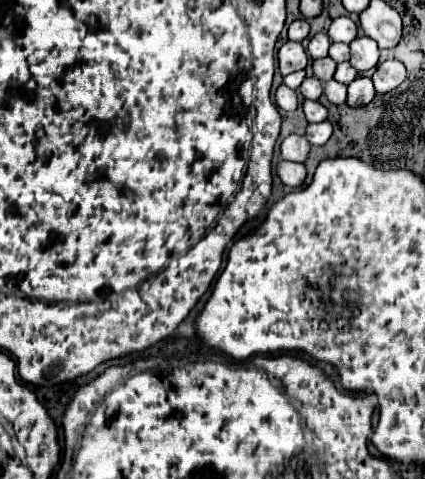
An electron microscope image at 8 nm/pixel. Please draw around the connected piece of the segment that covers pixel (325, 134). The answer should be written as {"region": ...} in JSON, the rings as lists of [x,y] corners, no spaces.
{"region":[[[322,121],[322,123],[312,123],[306,129],[306,139],[312,145],[324,145],[332,135],[332,125],[330,121]]]}

